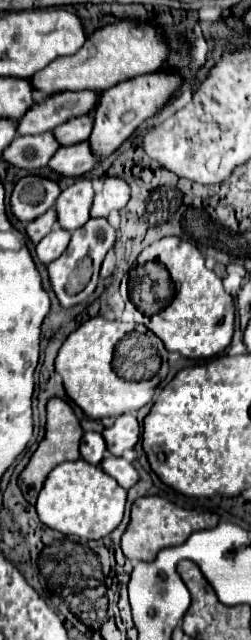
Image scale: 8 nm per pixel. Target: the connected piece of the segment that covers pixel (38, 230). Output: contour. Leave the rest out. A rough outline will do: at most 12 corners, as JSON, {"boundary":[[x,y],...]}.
{"boundary":[[55,208],[27,224],[27,234],[37,244],[57,224]]}

